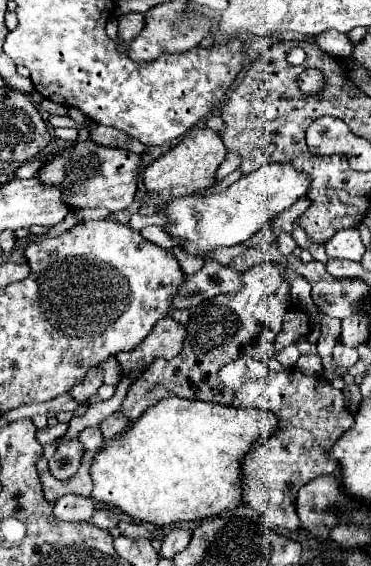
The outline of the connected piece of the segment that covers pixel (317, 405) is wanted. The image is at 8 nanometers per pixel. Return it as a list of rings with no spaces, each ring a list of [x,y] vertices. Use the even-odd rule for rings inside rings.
[[[241,357],[241,359],[229,363],[225,369],[221,369],[219,379],[223,381],[223,385],[227,385],[235,393],[233,407],[259,407],[259,409],[267,409],[269,395],[275,393],[275,411],[273,413],[279,419],[279,431],[275,431],[273,437],[269,437],[269,439],[257,441],[253,445],[253,449],[247,453],[247,457],[243,461],[243,469],[245,469],[245,473],[243,473],[243,503],[253,507],[261,515],[269,517],[273,527],[279,527],[279,529],[299,529],[301,521],[299,521],[297,511],[295,511],[297,491],[307,481],[337,471],[339,461],[331,459],[327,455],[327,451],[335,445],[335,441],[347,429],[353,427],[353,415],[347,413],[343,393],[333,389],[331,383],[327,383],[325,379],[321,379],[321,377],[307,377],[305,373],[299,373],[299,369],[287,369],[287,371],[281,371],[281,373],[265,371],[265,363],[255,361],[251,357]]]

